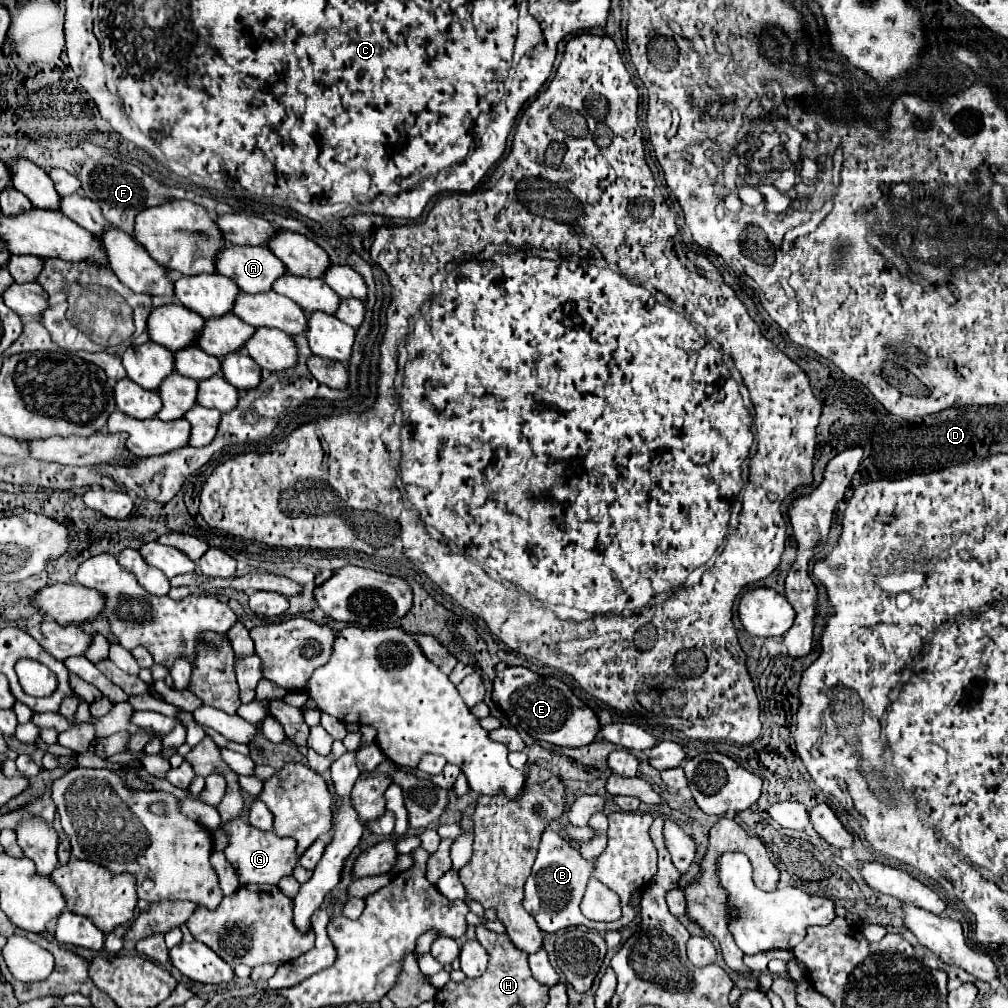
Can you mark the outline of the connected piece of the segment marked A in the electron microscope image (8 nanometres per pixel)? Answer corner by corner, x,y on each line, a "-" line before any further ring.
223,246
215,254
215,268
219,274
231,278
239,290
257,294
269,292
275,278
283,276
283,262
267,250
267,246

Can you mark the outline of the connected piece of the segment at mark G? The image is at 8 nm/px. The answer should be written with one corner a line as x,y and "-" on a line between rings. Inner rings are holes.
237,818
223,826
229,834
229,846
223,850
227,860
235,866
241,884
279,884
281,878
291,876
295,866
299,864
299,856
295,852
297,842
293,838
279,838
275,832
255,830
251,824

